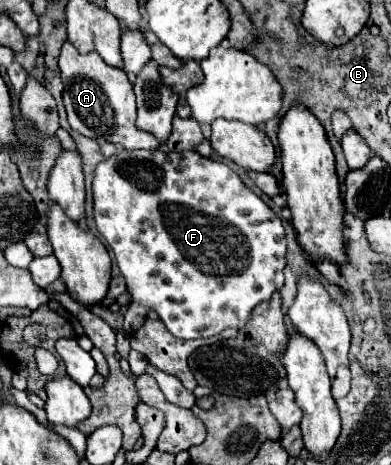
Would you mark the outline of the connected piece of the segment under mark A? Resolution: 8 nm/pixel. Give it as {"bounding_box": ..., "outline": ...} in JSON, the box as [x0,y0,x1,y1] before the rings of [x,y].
{"bounding_box":[58,42,160,150],"outline":[[[70,42],[64,44],[58,64],[64,80],[64,106],[72,130],[80,132],[82,136],[94,138],[98,142],[112,142],[126,150],[160,148],[160,142],[156,142],[152,134],[136,128],[136,100],[132,84],[124,74],[124,70],[108,66],[96,52],[90,54],[76,52]]]}

